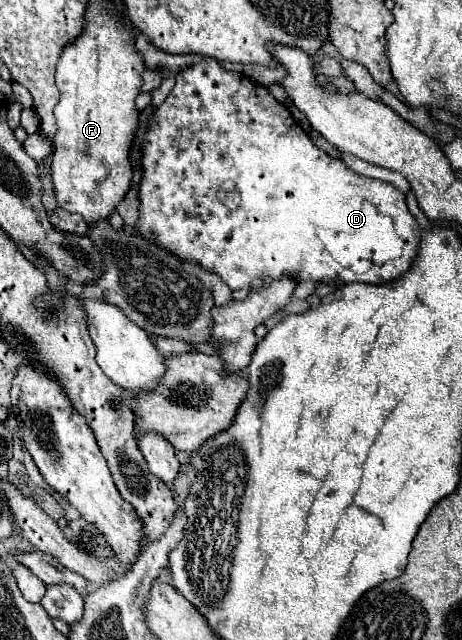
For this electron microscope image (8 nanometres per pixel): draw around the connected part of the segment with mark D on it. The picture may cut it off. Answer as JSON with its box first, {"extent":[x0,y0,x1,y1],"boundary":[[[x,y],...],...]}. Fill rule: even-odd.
{"extent":[135,57,421,291],"boundary":[[[207,57],[203,63],[193,65],[189,69],[180,72],[176,82],[165,99],[163,105],[156,109],[152,123],[145,133],[145,143],[141,145],[141,167],[143,167],[143,179],[139,185],[139,221],[135,225],[137,233],[143,237],[153,237],[163,249],[177,255],[181,261],[195,263],[223,279],[223,283],[231,291],[239,289],[253,289],[257,279],[281,279],[281,277],[293,277],[297,283],[313,281],[313,283],[333,283],[333,285],[345,285],[345,283],[369,283],[369,285],[385,285],[409,271],[417,259],[419,253],[419,241],[421,241],[421,227],[415,221],[415,217],[409,213],[405,203],[405,193],[397,187],[355,175],[349,171],[343,161],[333,159],[319,147],[315,147],[309,139],[309,135],[297,125],[297,121],[291,117],[287,107],[283,107],[279,101],[273,99],[273,95],[259,83],[251,81],[243,73],[225,71],[215,59]]]}

